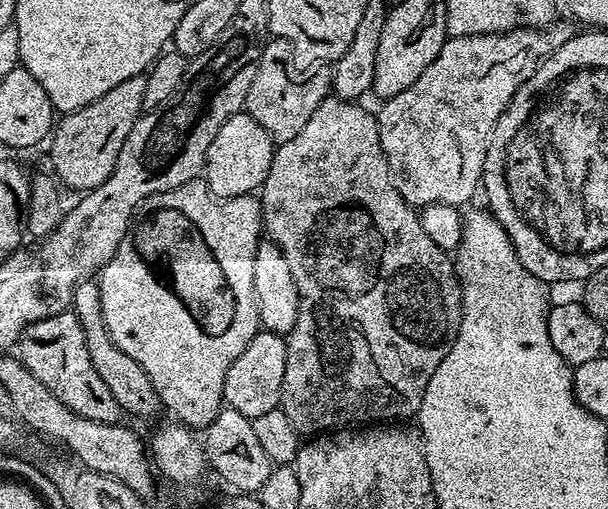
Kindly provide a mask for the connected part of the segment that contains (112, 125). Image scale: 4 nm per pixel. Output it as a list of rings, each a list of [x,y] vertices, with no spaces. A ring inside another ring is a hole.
[[[146,76],[131,77],[126,83],[118,83],[118,87],[110,87],[102,99],[94,99],[86,107],[82,107],[73,113],[65,113],[55,122],[54,132],[51,134],[52,141],[52,165],[55,176],[61,186],[69,185],[72,189],[87,191],[96,189],[114,171],[114,163],[118,163],[118,151],[122,151],[122,143],[126,143],[126,135],[130,135],[130,127],[145,112],[142,107],[142,94],[146,91]]]

